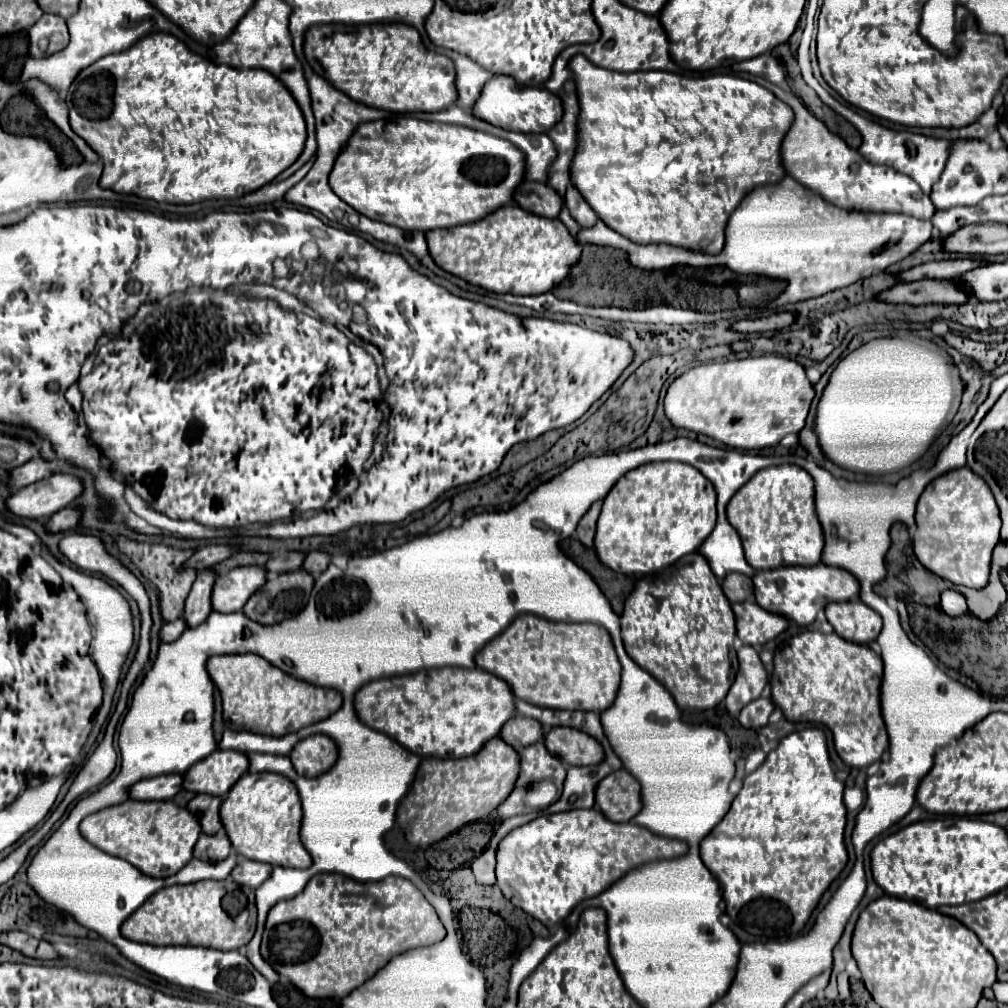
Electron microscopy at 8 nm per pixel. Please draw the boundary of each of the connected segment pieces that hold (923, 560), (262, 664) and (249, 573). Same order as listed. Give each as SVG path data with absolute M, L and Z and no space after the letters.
M964 466L928 484L918 500L916 524L914 554L924 568L956 586L984 588L988 584L990 556L1000 542L1000 510L978 474Z
M256 654L212 656L206 664L206 670L210 674L210 680L220 690L222 716L226 728L230 730L284 736L328 718L342 704L342 696L336 690L296 680Z
M240 566L216 578L212 588L212 610L214 612L240 612L246 600L266 580L266 570L260 566Z

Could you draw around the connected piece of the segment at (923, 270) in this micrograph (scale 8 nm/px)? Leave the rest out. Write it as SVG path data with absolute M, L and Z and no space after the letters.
M944 260L944 262L926 262L920 266L914 266L910 270L900 272L902 282L916 282L916 280L952 280L954 276L968 272L976 266L984 266L986 262L974 262L974 260Z

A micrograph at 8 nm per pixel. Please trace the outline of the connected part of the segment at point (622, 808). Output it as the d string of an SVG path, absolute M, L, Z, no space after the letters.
M624 768L610 772L596 784L596 806L608 820L630 822L642 808L640 784Z

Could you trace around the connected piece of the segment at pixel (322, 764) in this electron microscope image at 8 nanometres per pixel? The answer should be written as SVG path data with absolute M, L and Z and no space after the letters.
M314 734L300 740L288 756L298 776L314 778L332 768L332 764L338 758L338 748L328 736Z

